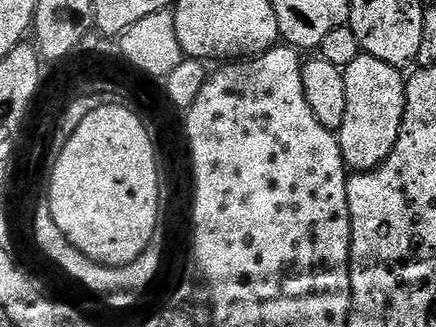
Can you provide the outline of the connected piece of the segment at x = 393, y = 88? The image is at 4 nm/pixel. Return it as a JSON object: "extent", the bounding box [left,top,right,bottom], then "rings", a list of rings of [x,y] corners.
{"extent":[338,53,406,172],"rings":[[[363,53],[358,57],[354,57],[354,61],[350,61],[350,65],[343,68],[343,73],[344,80],[346,81],[346,121],[342,121],[342,125],[338,132],[338,138],[340,140],[340,148],[342,149],[342,157],[344,158],[344,166],[351,169],[353,172],[373,171],[375,167],[380,167],[388,160],[390,153],[394,149],[394,145],[398,141],[398,133],[402,129],[402,117],[406,109],[406,89],[404,88],[406,79],[402,74],[401,68],[391,67],[390,65],[386,65],[386,61],[378,61],[378,57],[370,57]]]}

